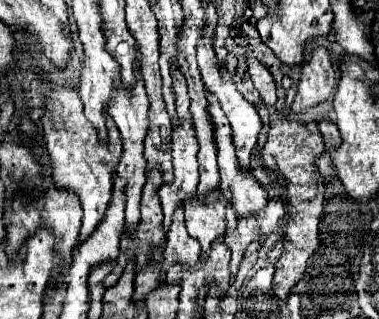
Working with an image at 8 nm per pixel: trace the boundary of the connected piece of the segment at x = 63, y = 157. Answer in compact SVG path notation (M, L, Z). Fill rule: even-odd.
M55 87L45 101L45 115L43 115L43 133L47 141L47 151L53 163L53 181L61 189L77 195L83 207L83 225L79 231L79 243L85 243L89 235L97 229L101 219L107 213L109 199L113 193L113 175L117 163L123 155L123 145L117 127L107 117L109 129L109 145L101 145L97 139L95 127L83 115L83 103L75 89L71 87Z

